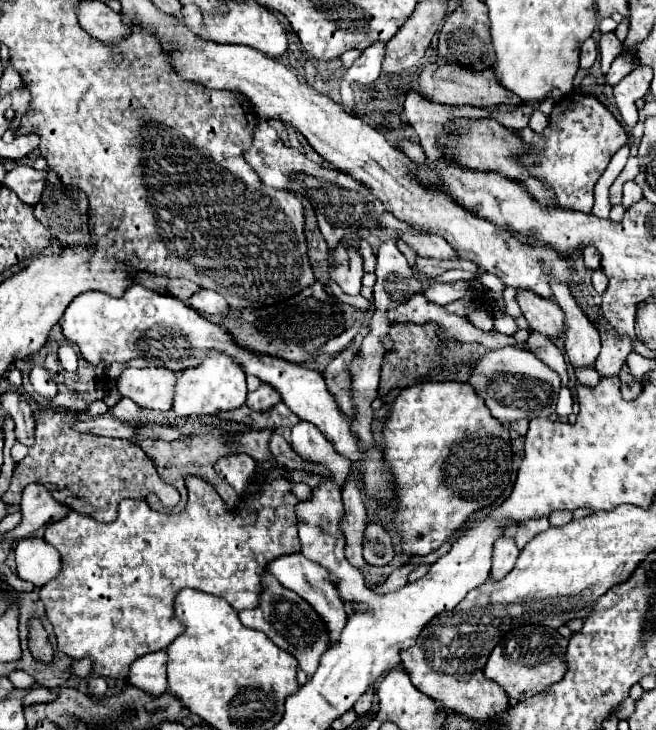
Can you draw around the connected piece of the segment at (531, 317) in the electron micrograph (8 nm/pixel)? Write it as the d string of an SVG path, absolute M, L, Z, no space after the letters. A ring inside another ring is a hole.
M517 293L517 303L529 323L529 327L549 339L557 339L565 333L565 313L553 301L535 297L535 293Z

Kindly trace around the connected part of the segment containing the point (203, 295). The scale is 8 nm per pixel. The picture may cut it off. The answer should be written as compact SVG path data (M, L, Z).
M201 289L199 293L195 293L187 301L187 305L205 315L217 315L217 313L225 313L229 309L229 303L225 301L225 297L221 297L217 291L209 291L209 289Z

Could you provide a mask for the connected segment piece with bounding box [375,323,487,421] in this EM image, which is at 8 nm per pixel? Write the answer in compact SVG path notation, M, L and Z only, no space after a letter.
M393 323L389 329L389 337L393 341L393 349L385 353L381 367L381 383L379 383L379 401L381 407L375 409L375 419L383 419L389 411L389 405L397 397L397 393L405 387L419 385L425 381L467 381L469 365L461 361L461 357L473 355L481 357L487 349L479 343L461 343L461 341L441 341L437 337L437 327L433 323L417 325L417 323Z

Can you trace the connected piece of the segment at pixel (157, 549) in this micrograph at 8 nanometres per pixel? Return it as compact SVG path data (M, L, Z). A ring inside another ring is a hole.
M265 471L261 475L255 475L253 481L249 483L249 489L245 491L245 497L241 497L239 501L239 509L225 509L225 503L221 501L221 497L217 495L214 487L209 483L197 477L188 477L185 481L187 489L189 489L189 501L185 505L185 509L177 515L167 515L167 513L157 513L153 511L145 501L141 499L123 499L119 503L117 509L117 519L113 523L103 523L97 521L89 515L81 515L77 511L69 511L67 517L63 517L57 523L47 525L45 531L45 541L49 545L53 545L59 555L61 555L61 571L55 579L51 579L47 585L43 585L43 589L39 591L39 597L45 605L47 611L47 619L51 621L53 629L55 629L55 637L57 637L57 647L69 655L71 659L91 659L93 661L93 673L101 675L101 677L113 677L113 679L127 679L129 675L129 667L137 657L143 657L147 653L153 651L161 651L167 649L167 645L177 637L177 633L181 633L181 623L173 617L173 597L179 589L191 587L197 591L205 591L217 597L223 597L235 611L243 611L243 609L251 609L253 605L257 605L257 589L261 587L261 569L265 569L265 565L273 559L279 557L281 553L295 553L299 551L299 541L297 541L297 517L295 517L295 505L297 505L297 497L291 493L291 483L283 477L281 471Z

